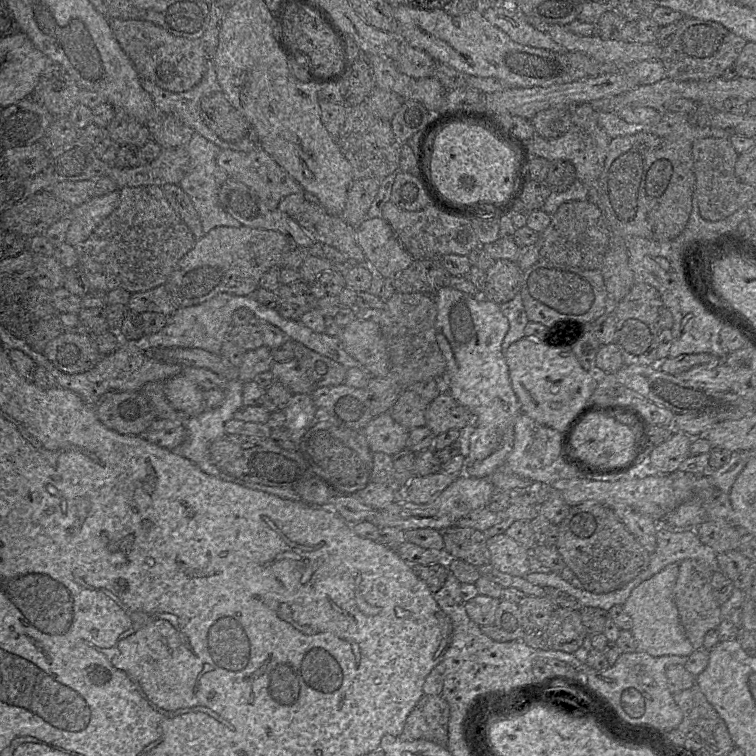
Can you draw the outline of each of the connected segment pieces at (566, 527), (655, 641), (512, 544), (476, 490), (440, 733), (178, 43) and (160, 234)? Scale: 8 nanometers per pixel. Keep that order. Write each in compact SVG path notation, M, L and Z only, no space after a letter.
M596 502L570 506L566 517L558 525L555 547L583 588L595 594L609 593L623 587L648 567L651 556L612 508Z
M669 564L651 578L635 587L622 605L632 620L631 632L636 650L651 656L678 655L688 657L694 648L685 634L674 601L674 587L678 577L678 564Z
M506 534L488 537L490 564L500 572L525 577L529 572L529 550Z
M460 475L432 501L426 504L415 504L403 499L403 497L398 497L388 507L376 510L375 518L370 522L379 528L395 527L404 531L431 528L442 532L456 525L457 521L472 511L486 507L494 491L495 487L489 478Z
M423 695L406 719L400 739L406 741L428 740L439 745L447 745L450 708L441 695Z
M108 19L110 28L133 63L141 79L174 93L185 92L197 85L205 72L207 56L201 39L177 37L148 21Z
M143 185L120 189L120 204L84 242L76 247L78 267L86 275L92 290L110 292L122 288L131 294L164 285L178 261L195 245L197 239L167 199L162 186Z

